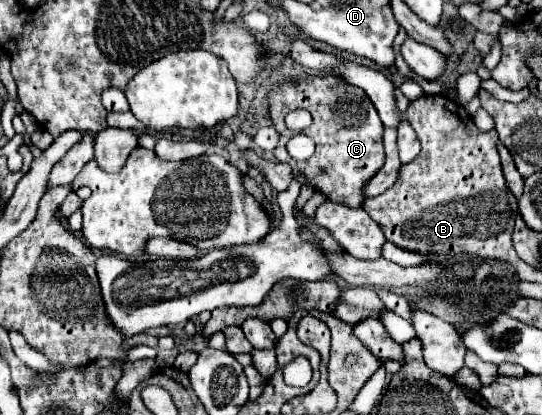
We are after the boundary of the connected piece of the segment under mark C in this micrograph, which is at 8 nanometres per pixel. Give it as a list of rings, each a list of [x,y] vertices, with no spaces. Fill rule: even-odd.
[[[337,75],[327,77],[305,77],[295,83],[281,83],[273,85],[269,93],[269,115],[275,127],[281,133],[281,141],[277,149],[273,151],[275,157],[281,163],[289,163],[293,167],[293,177],[301,183],[315,185],[317,191],[321,191],[329,201],[333,203],[345,203],[347,207],[361,207],[363,195],[361,185],[367,183],[385,163],[383,153],[383,125],[377,115],[377,109],[373,107],[371,99],[361,91],[359,87],[353,87],[351,83],[345,83]],[[307,109],[313,115],[313,123],[303,131],[289,131],[285,127],[285,115],[289,111]],[[303,133],[315,141],[315,155],[309,161],[293,161],[289,153],[285,151],[285,143],[289,137]]]

